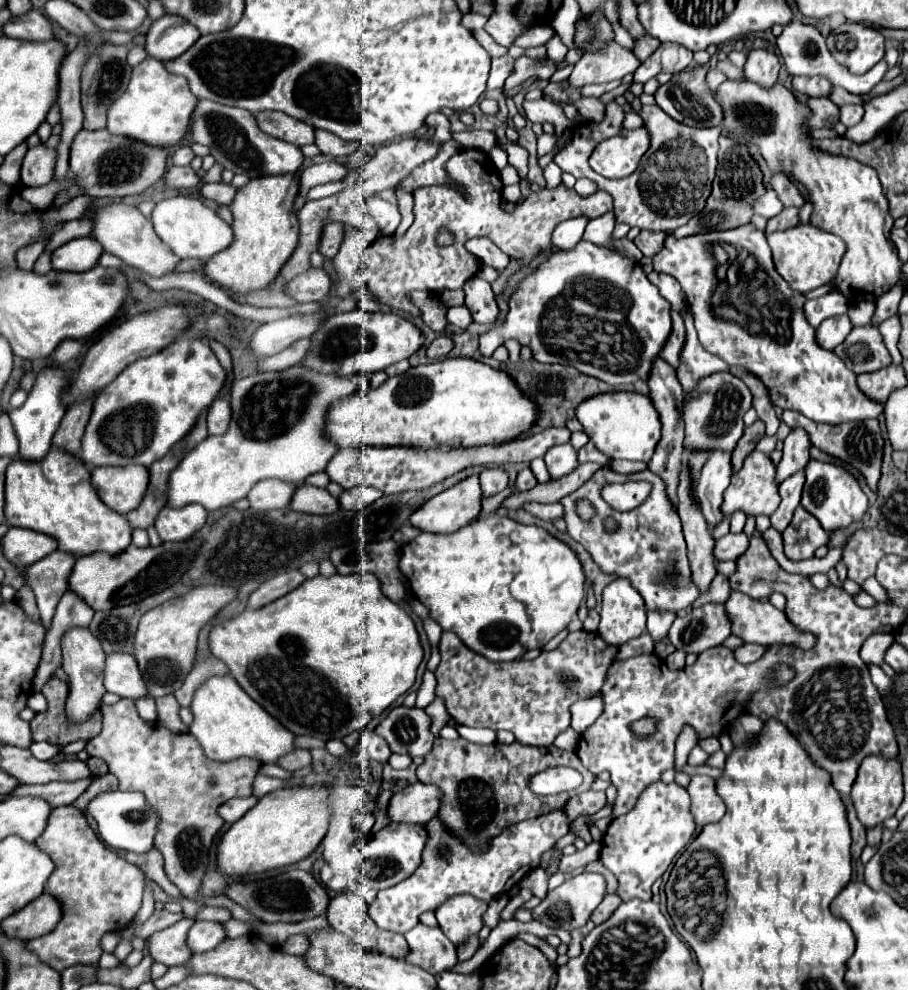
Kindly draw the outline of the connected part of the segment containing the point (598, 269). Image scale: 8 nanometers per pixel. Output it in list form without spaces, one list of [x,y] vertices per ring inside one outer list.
[[[578,242],[574,250],[554,250],[550,260],[540,264],[540,268],[522,282],[518,292],[510,298],[506,322],[496,324],[480,336],[480,352],[484,358],[490,358],[506,338],[516,338],[520,344],[532,348],[538,362],[568,364],[612,386],[620,386],[648,378],[650,364],[660,354],[670,330],[670,304],[646,278],[638,262],[596,244]]]

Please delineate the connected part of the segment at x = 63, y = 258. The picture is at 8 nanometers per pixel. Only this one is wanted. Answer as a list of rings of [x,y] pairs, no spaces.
[[[76,238],[52,252],[52,268],[64,272],[86,272],[96,266],[104,248],[92,238]]]

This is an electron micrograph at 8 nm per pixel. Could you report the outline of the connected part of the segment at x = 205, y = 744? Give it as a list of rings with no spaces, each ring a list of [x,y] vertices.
[[[212,676],[194,694],[190,704],[194,722],[190,732],[200,742],[204,754],[216,762],[230,762],[236,758],[254,758],[260,764],[276,764],[282,756],[296,750],[294,734],[280,726],[260,704],[252,702],[232,676]]]

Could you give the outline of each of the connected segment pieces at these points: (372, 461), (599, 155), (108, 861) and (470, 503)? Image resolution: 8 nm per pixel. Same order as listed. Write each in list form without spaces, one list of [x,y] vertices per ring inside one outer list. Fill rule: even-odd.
[[[550,426],[524,442],[518,444],[498,444],[498,446],[472,446],[472,448],[452,448],[452,450],[414,450],[414,448],[340,448],[336,456],[330,460],[326,472],[330,480],[340,484],[342,488],[354,488],[354,486],[372,486],[382,490],[384,494],[396,494],[404,490],[424,490],[452,474],[456,474],[462,468],[468,466],[504,466],[506,462],[530,462],[538,456],[544,456],[548,448],[556,444],[564,444],[570,440],[568,428],[556,428]]]
[[[622,130],[618,136],[612,136],[596,146],[590,156],[590,166],[604,178],[626,178],[630,176],[644,150],[648,150],[648,130]]]
[[[76,806],[54,808],[48,816],[46,830],[36,840],[36,846],[46,850],[56,866],[44,886],[44,894],[58,900],[62,918],[50,934],[26,942],[26,950],[34,952],[56,972],[74,964],[98,964],[98,958],[102,956],[102,936],[128,928],[140,910],[144,890],[142,872],[116,852],[108,850]]]
[[[468,476],[454,484],[452,488],[440,492],[436,498],[430,498],[420,510],[412,514],[408,520],[412,526],[420,528],[422,532],[446,534],[456,532],[458,528],[470,524],[482,504],[482,490],[478,476]]]

